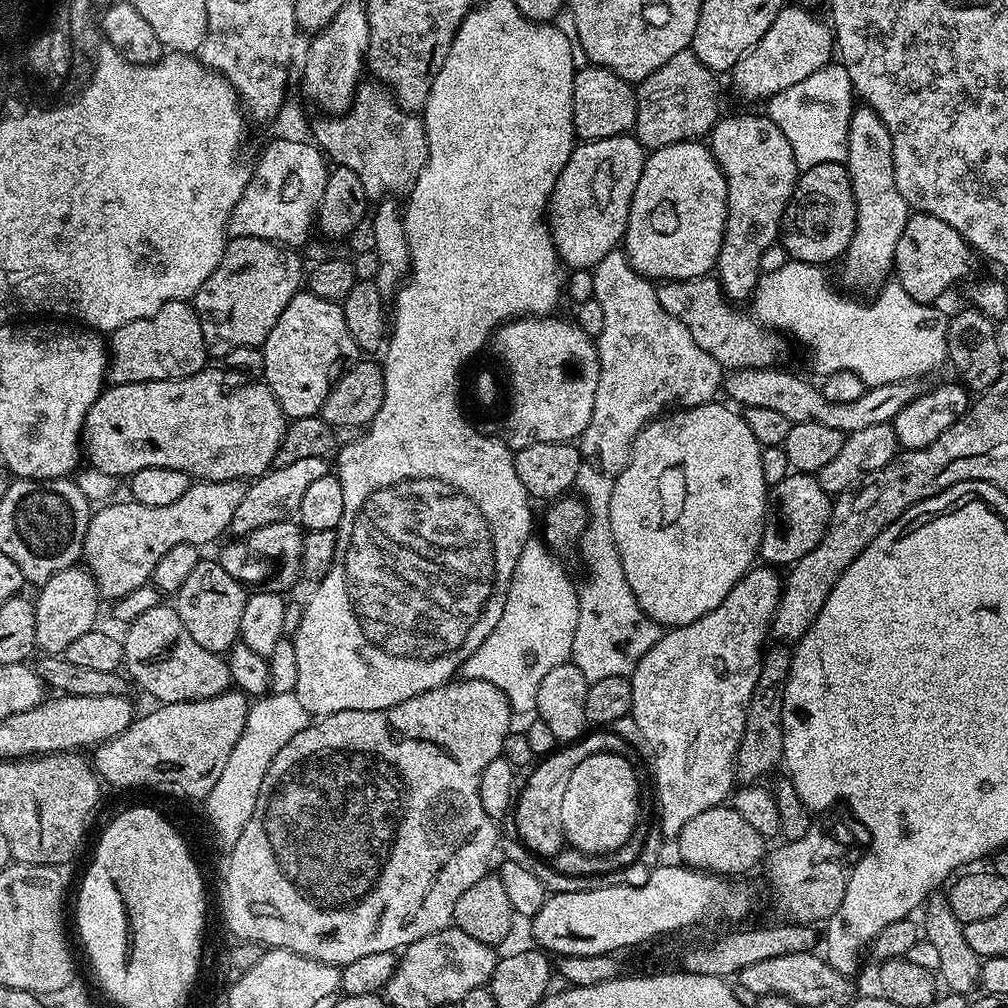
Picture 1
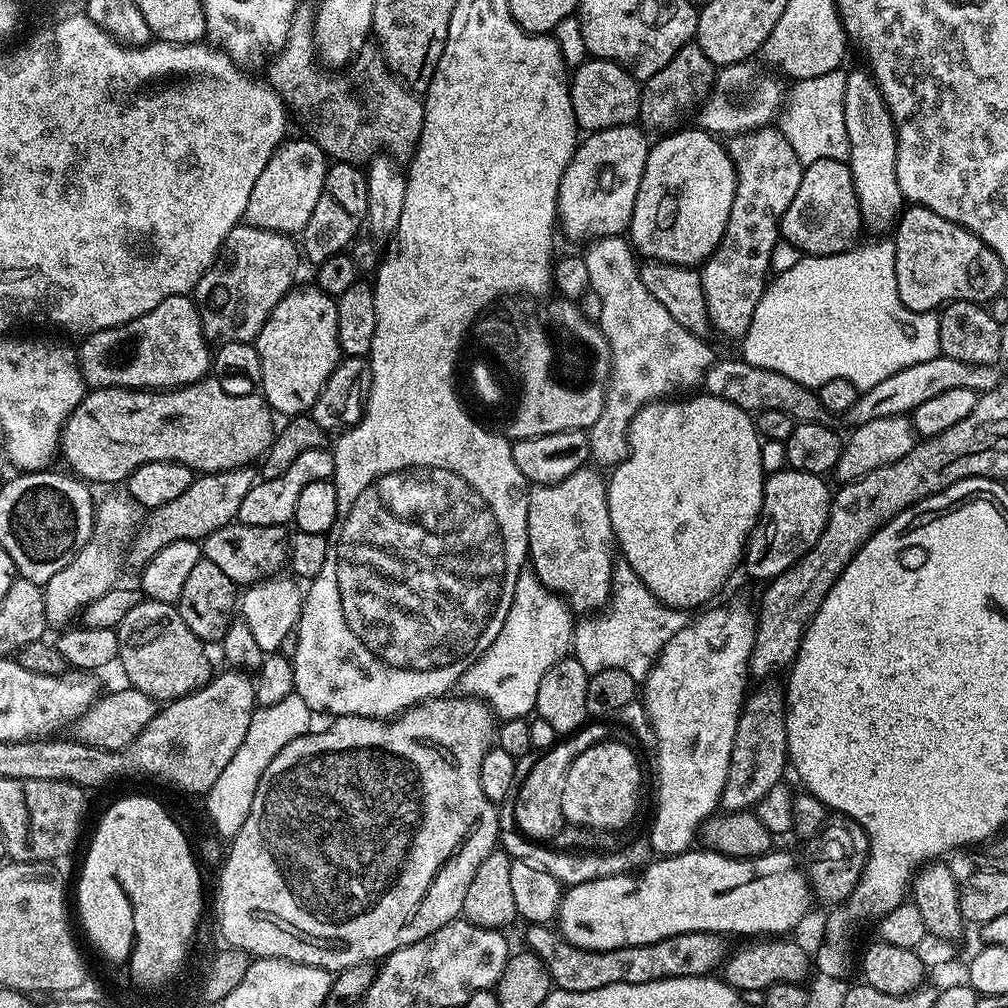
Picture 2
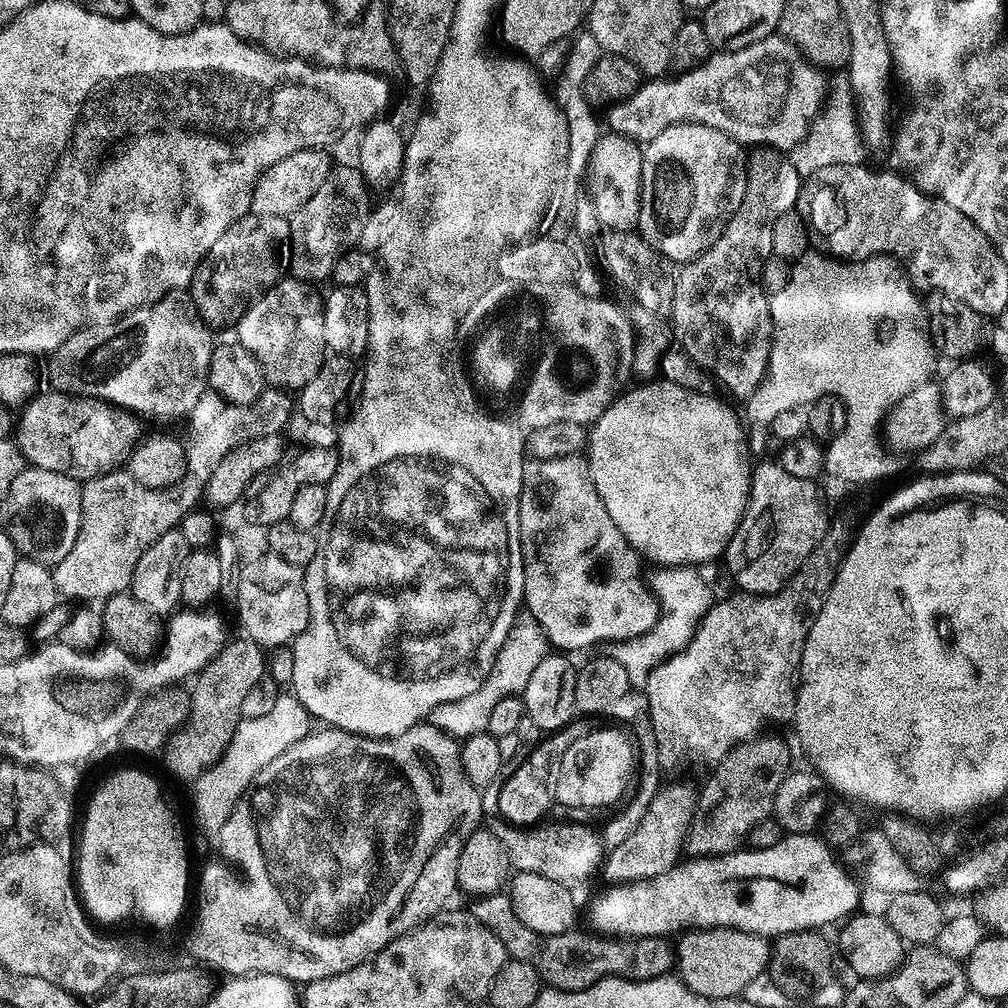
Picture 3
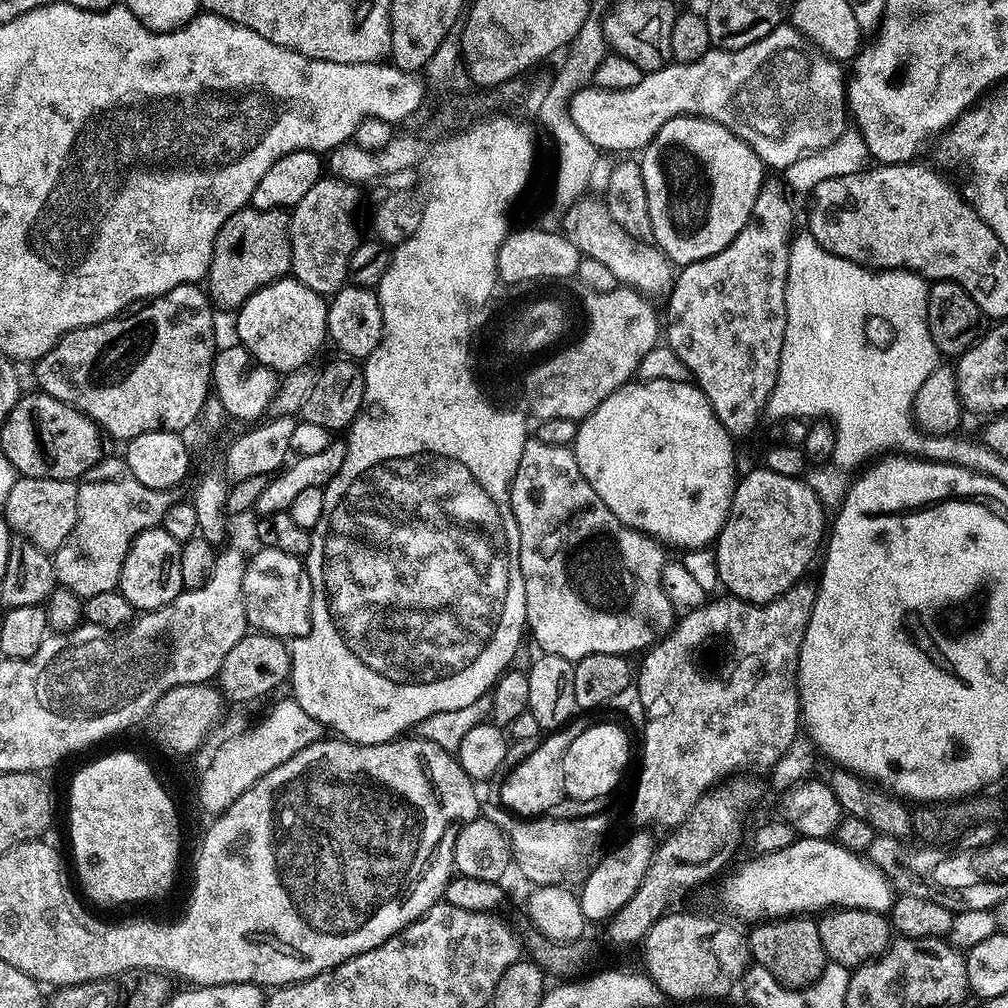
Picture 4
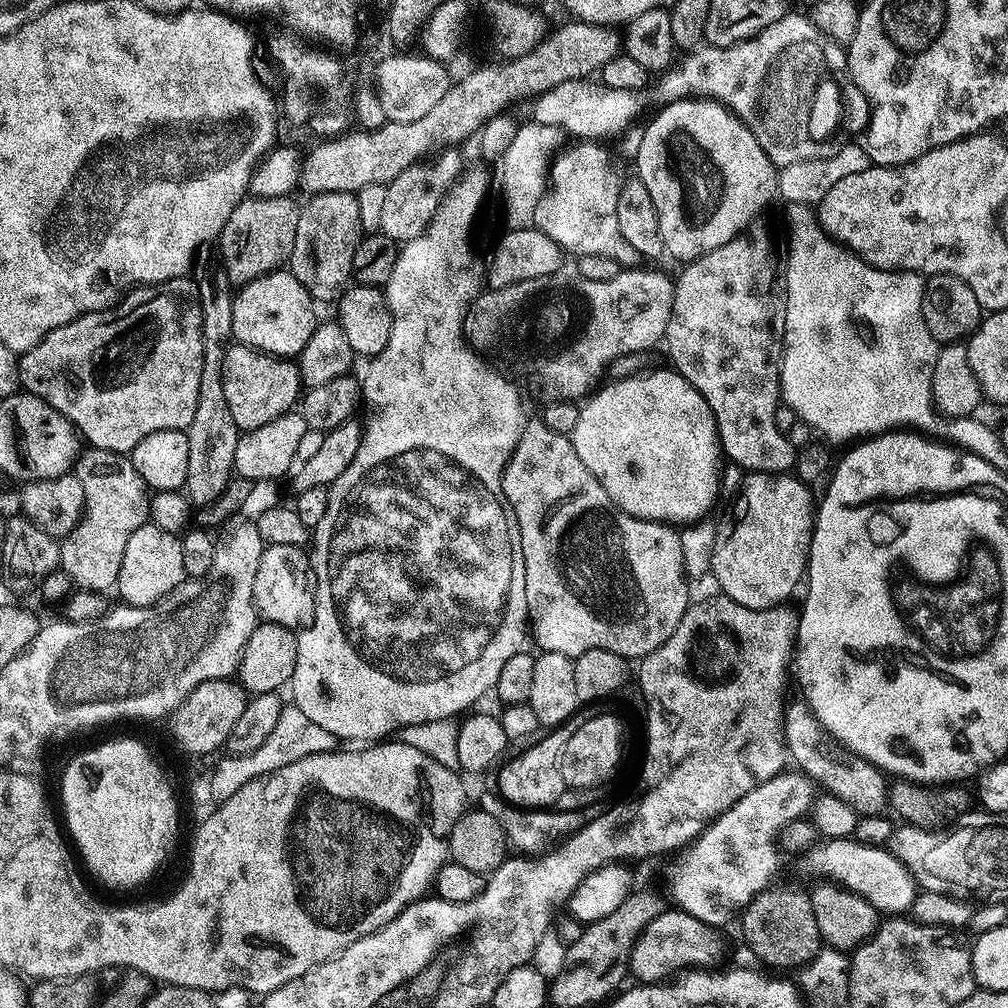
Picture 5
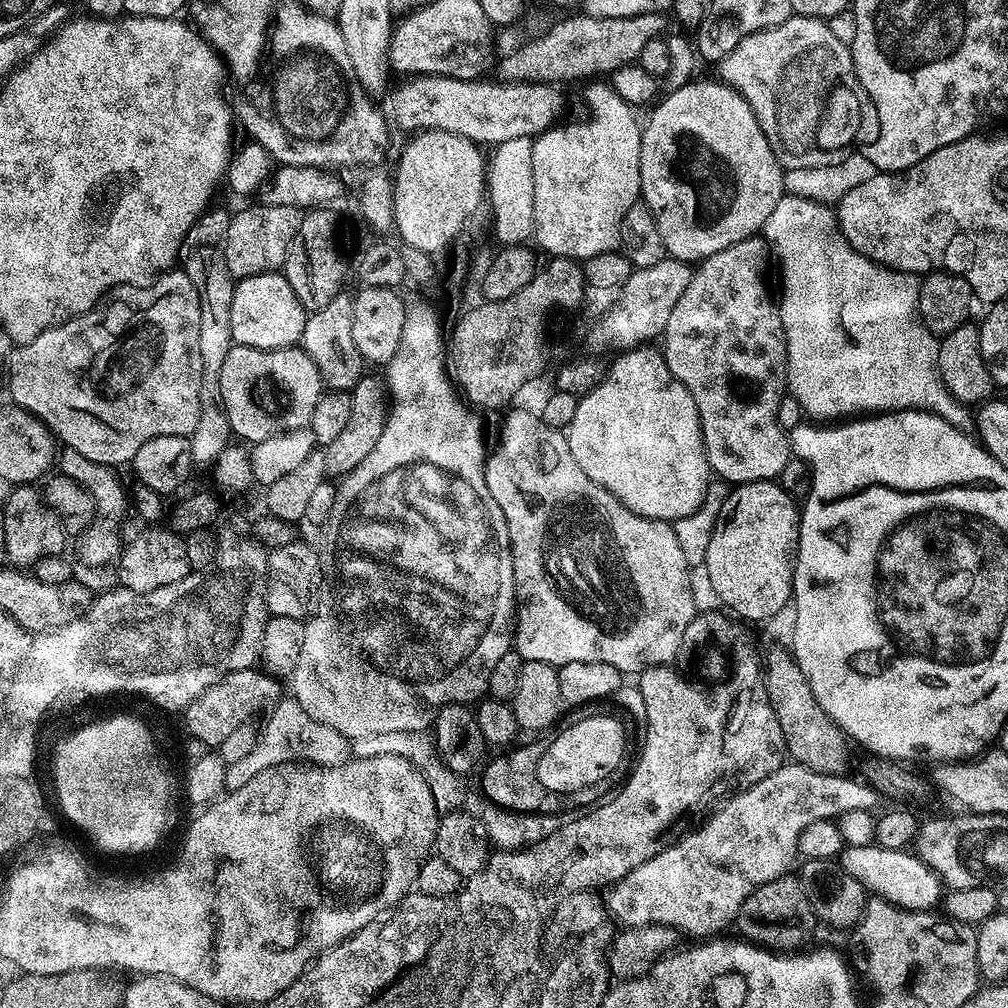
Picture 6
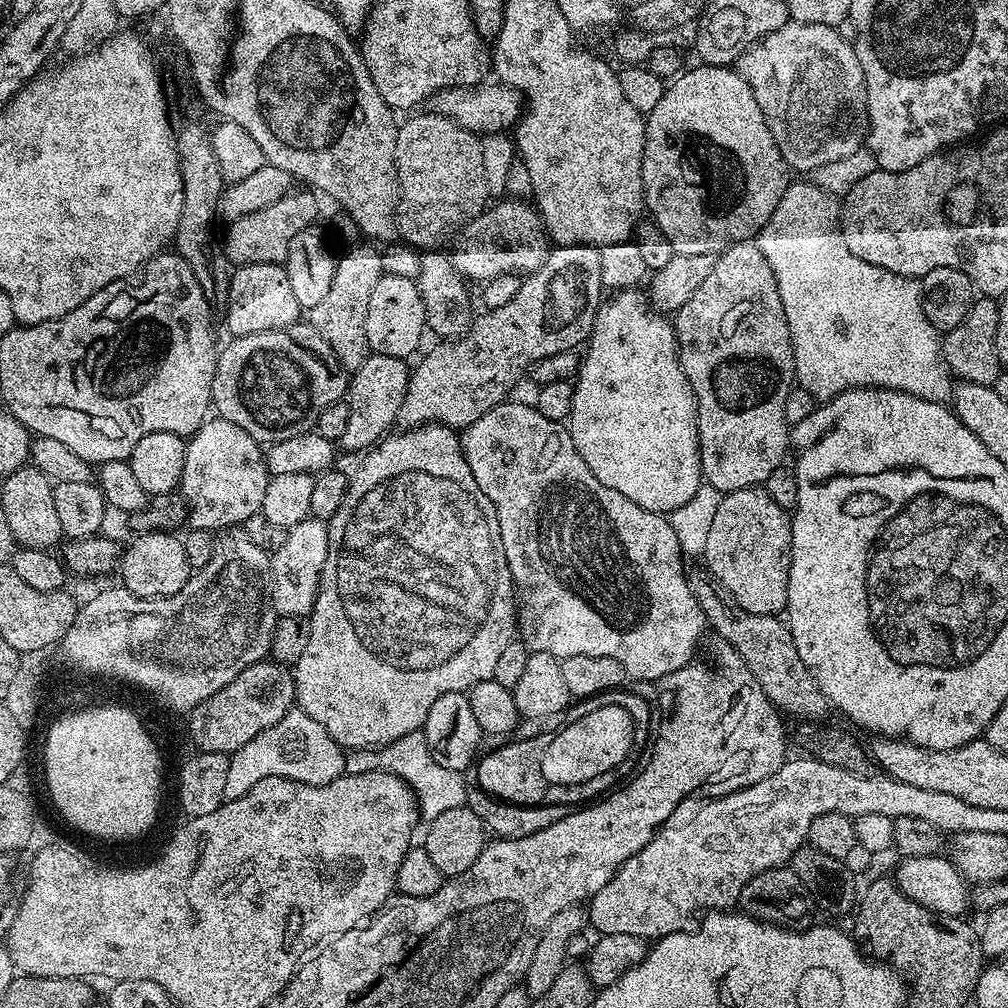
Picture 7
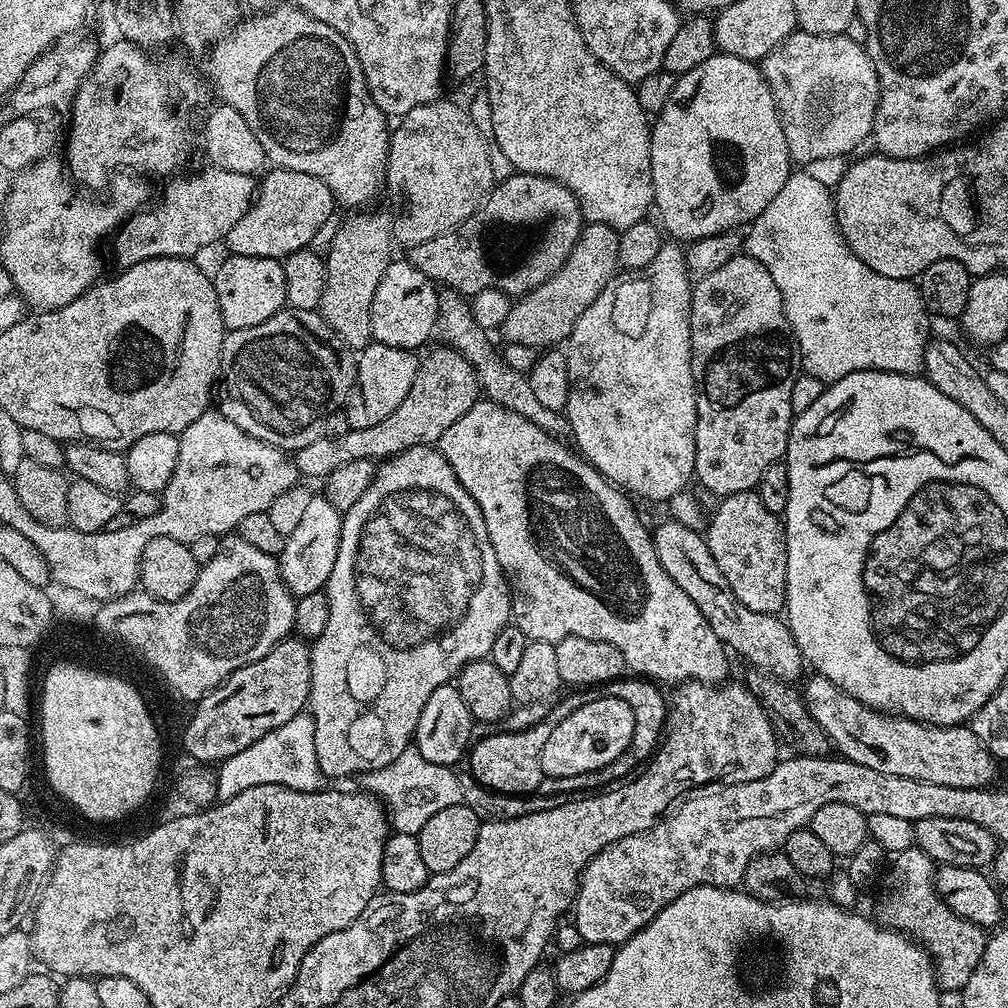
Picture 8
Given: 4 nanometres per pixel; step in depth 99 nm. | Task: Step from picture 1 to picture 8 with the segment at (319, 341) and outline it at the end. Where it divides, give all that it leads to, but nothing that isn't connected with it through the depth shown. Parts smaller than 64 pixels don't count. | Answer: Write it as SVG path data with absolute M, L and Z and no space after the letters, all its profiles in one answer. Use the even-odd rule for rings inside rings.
M225 255L225 260L214 271L214 283L218 294L218 306L222 310L225 329L242 330L274 318L285 305L286 274L281 261L274 258L250 258L249 256Z

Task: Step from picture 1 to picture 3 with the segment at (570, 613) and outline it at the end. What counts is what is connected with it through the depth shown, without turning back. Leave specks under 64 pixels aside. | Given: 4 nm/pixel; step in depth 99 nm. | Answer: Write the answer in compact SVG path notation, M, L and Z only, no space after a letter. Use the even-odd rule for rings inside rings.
M531 618L517 619L516 623L512 625L506 642L500 647L494 666L482 682L482 686L478 686L478 690L474 690L474 694L466 694L466 698L458 698L449 702L446 708L447 711L452 711L452 720L450 717L444 716L446 714L444 708L436 708L432 711L431 723L445 733L453 732L454 735L460 736L459 738L487 732L490 710L494 710L494 706L498 706L498 702L502 702L506 697L523 693L526 682L530 682L530 674L534 674L534 666L538 666L538 662L542 662L542 658L549 655L549 652L548 637L545 636L540 625Z

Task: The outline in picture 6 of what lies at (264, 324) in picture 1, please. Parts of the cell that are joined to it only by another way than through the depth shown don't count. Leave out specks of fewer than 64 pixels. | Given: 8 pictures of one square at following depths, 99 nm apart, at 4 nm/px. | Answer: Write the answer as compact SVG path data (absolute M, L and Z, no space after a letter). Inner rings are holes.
M263 202L235 213L226 230L226 266L230 266L230 274L244 280L254 274L281 271L288 261L288 247L300 228L300 218L301 213L295 208Z

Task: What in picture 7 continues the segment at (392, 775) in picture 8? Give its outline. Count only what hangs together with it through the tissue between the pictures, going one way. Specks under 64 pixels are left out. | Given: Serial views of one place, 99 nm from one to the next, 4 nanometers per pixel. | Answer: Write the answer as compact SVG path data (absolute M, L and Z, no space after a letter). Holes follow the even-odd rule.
M423 731L406 734L383 748L349 751L344 757L344 770L350 776L363 772L389 772L404 780L416 796L416 806L425 821L438 818L438 814L446 814L446 810L465 807L468 802L469 785L464 784L465 773L438 766L438 762L434 762L434 754L430 754Z

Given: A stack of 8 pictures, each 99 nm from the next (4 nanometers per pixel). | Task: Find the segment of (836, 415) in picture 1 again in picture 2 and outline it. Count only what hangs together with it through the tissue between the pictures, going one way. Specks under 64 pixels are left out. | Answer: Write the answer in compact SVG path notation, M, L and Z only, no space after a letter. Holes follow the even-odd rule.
M943 354L935 356L926 362L918 362L918 366L906 366L898 370L898 374L890 374L890 378L878 382L878 386L861 391L852 409L846 413L846 420L849 420L849 425L855 426L870 422L874 418L908 416L918 406L922 406L922 402L927 402L946 390L974 390L977 394L989 392L1001 384L1000 367L999 363L967 364ZM742 358L717 359L704 373L702 386L707 395L722 398L750 414L776 409L788 413L796 422L803 422L808 426L823 421L820 419L825 419L826 416L819 395L813 389L804 388L776 371L752 367Z

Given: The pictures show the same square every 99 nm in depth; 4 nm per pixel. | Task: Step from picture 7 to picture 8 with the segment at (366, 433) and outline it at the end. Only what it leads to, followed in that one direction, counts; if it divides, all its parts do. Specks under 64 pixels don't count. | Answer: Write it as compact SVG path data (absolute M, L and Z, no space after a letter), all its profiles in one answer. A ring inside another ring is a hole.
M373 342L367 348L359 349L356 381L352 384L352 392L346 405L347 427L352 430L369 428L382 422L382 418L390 418L390 414L394 414L394 410L402 406L402 398L410 394L410 386L414 386L414 378L419 368L417 353L407 348Z

